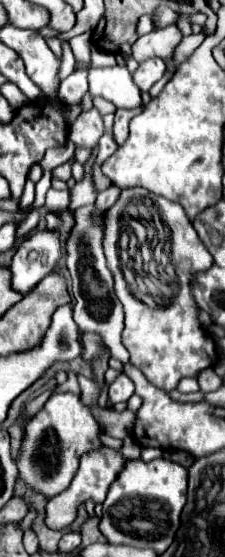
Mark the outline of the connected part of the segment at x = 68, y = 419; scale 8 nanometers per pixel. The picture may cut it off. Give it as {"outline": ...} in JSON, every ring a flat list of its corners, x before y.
{"outline":[[53,392,41,412,37,412,37,416,25,426,25,438,17,456,19,480,33,492,43,494,45,498,57,496,59,492,69,488,79,468,79,458,103,446,99,440,99,432,101,430,97,426,97,420,93,418,91,410,85,408,77,394]]}

